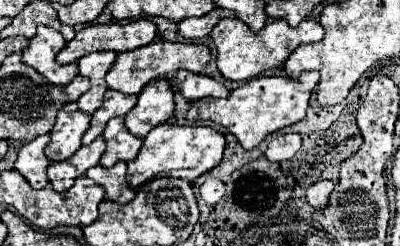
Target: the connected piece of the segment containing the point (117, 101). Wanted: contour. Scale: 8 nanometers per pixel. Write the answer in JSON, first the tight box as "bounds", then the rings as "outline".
{"bounds":[83,89,137,145],"outline":[[[107,89],[101,107],[91,115],[91,125],[83,135],[83,143],[89,145],[95,137],[99,137],[103,133],[107,121],[113,117],[123,117],[129,109],[135,107],[135,101],[137,101],[137,95],[125,95],[125,93]]]}

